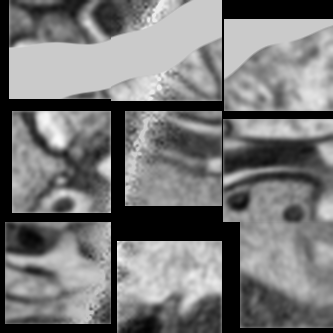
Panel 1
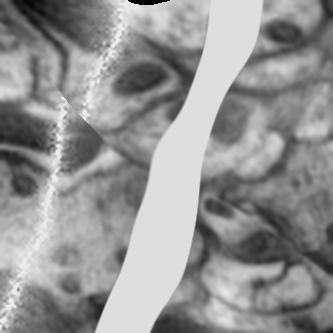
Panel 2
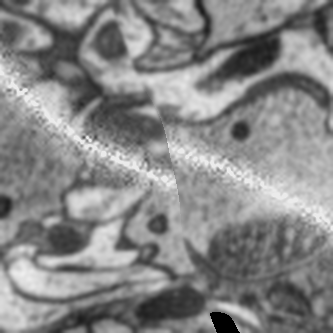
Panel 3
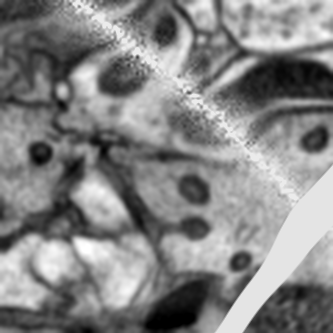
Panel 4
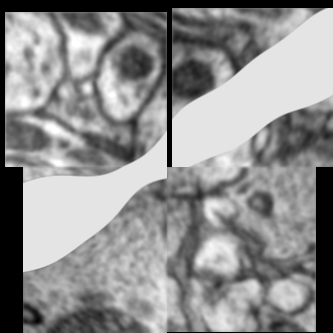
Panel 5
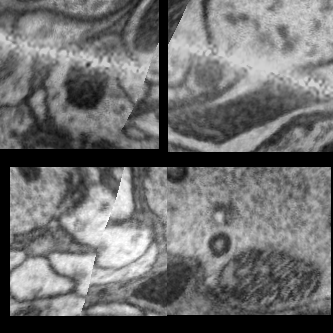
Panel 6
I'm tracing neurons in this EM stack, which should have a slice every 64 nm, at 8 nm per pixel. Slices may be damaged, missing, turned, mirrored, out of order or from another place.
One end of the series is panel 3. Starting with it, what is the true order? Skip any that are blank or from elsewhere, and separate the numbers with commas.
3, 1, 2, 6, 4, 5

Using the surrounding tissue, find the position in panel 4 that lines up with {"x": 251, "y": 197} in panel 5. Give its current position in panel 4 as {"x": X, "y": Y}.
{"x": 47, "y": 145}

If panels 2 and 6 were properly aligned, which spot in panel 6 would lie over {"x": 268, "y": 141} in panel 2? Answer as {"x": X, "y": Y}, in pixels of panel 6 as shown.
{"x": 46, "y": 101}

